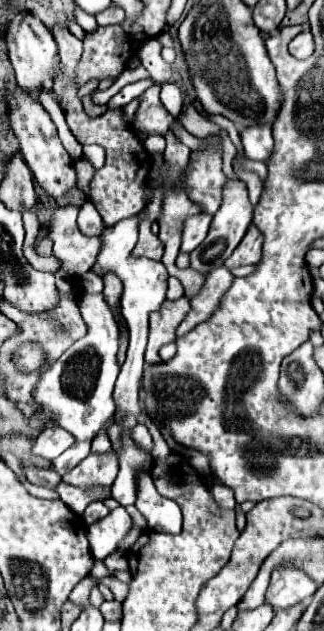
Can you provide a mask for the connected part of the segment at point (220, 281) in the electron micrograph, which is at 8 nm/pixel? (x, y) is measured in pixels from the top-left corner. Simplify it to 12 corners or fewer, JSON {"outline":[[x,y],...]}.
{"outline":[[225,266],[205,278],[177,338],[213,316],[235,276]]}

